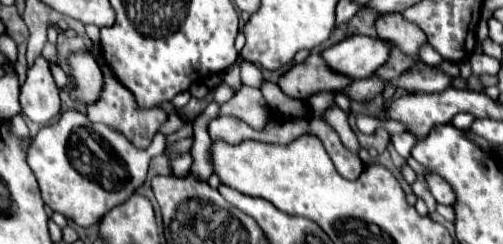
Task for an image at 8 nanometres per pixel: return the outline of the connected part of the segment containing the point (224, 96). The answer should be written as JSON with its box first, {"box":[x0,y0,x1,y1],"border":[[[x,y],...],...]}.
{"box":[215,83,237,103],"border":[[[223,83],[223,85],[219,85],[219,87],[215,89],[215,101],[217,101],[217,103],[227,103],[235,93],[237,93],[237,89],[233,89],[233,87],[229,87],[227,83]]]}

